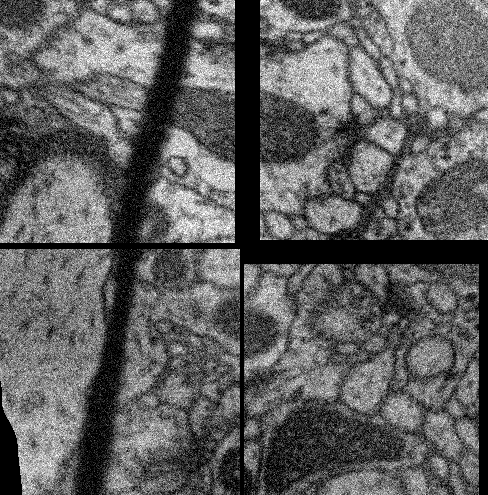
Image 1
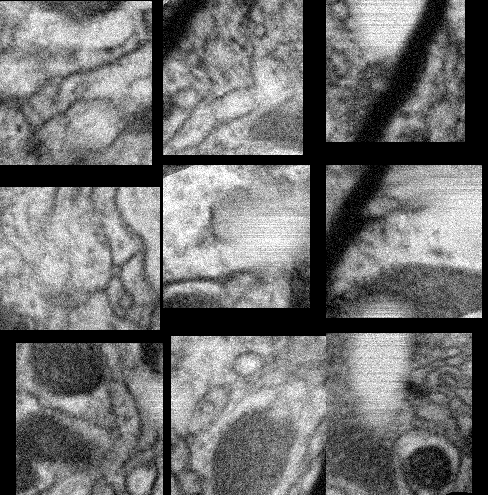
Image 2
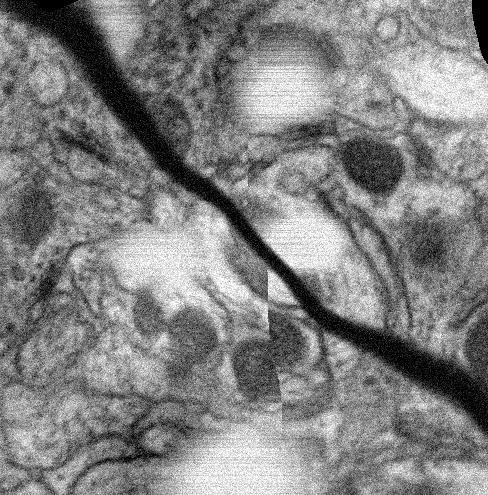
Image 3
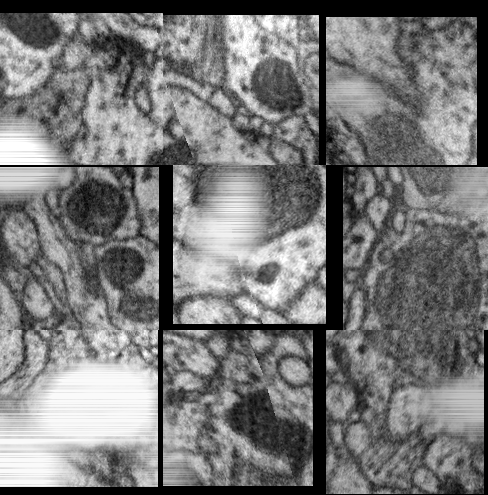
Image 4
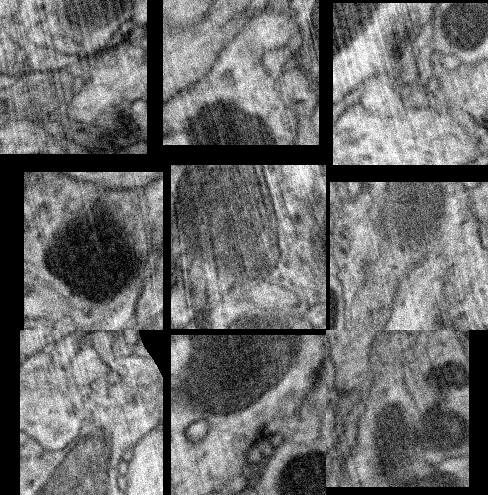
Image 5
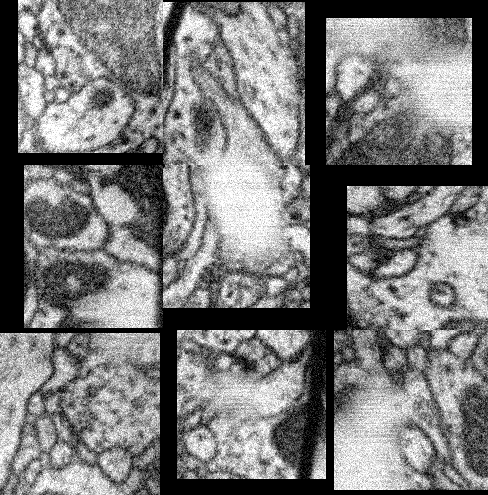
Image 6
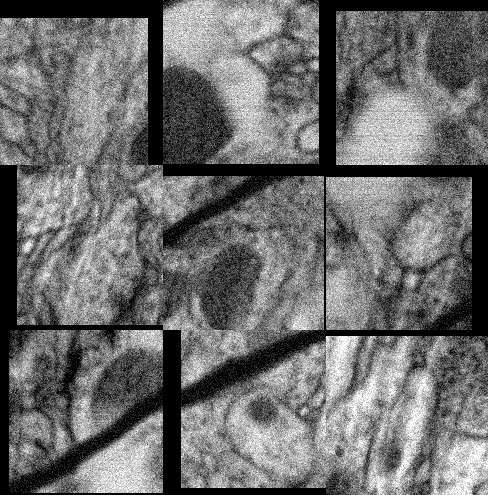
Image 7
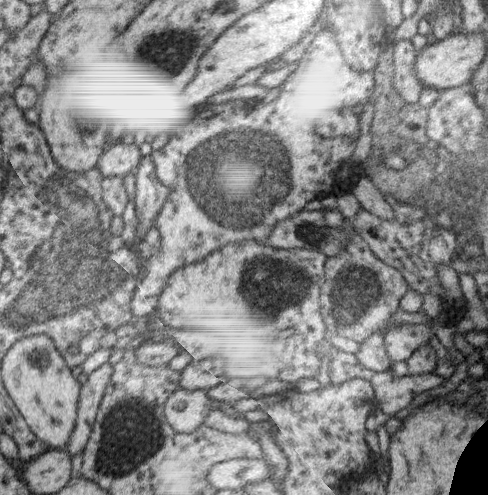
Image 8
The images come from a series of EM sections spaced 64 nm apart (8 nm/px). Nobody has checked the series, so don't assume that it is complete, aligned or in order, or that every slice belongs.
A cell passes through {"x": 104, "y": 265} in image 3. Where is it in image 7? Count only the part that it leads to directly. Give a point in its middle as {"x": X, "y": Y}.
{"x": 285, "y": 51}

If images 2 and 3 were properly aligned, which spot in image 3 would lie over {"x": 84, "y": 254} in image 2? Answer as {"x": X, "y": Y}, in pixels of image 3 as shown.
{"x": 46, "y": 440}

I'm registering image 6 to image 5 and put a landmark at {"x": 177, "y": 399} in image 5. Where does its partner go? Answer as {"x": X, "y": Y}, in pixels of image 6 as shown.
{"x": 421, "y": 329}

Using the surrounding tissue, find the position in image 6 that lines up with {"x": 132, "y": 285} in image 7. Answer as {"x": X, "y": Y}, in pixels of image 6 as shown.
{"x": 71, "y": 412}

